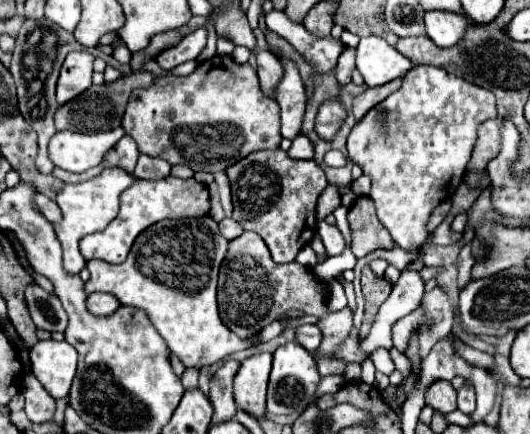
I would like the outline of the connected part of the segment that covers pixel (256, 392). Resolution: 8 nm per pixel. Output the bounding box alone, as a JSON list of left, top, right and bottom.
[234,352,272,418]

